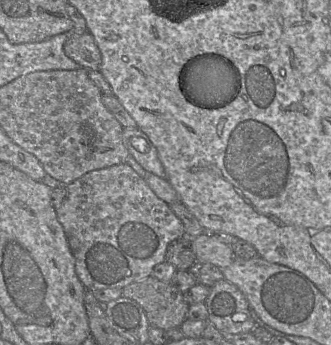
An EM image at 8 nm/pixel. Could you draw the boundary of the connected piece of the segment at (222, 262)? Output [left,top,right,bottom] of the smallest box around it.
[192,235,235,269]

